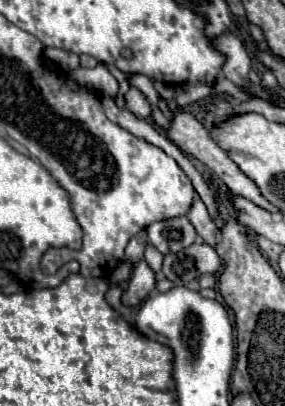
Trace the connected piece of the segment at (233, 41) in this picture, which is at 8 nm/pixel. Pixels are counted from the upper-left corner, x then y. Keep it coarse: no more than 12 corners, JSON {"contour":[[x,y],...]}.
{"contour":[[234,34],[214,38],[212,46],[226,58],[224,76],[250,88],[252,62]]}

